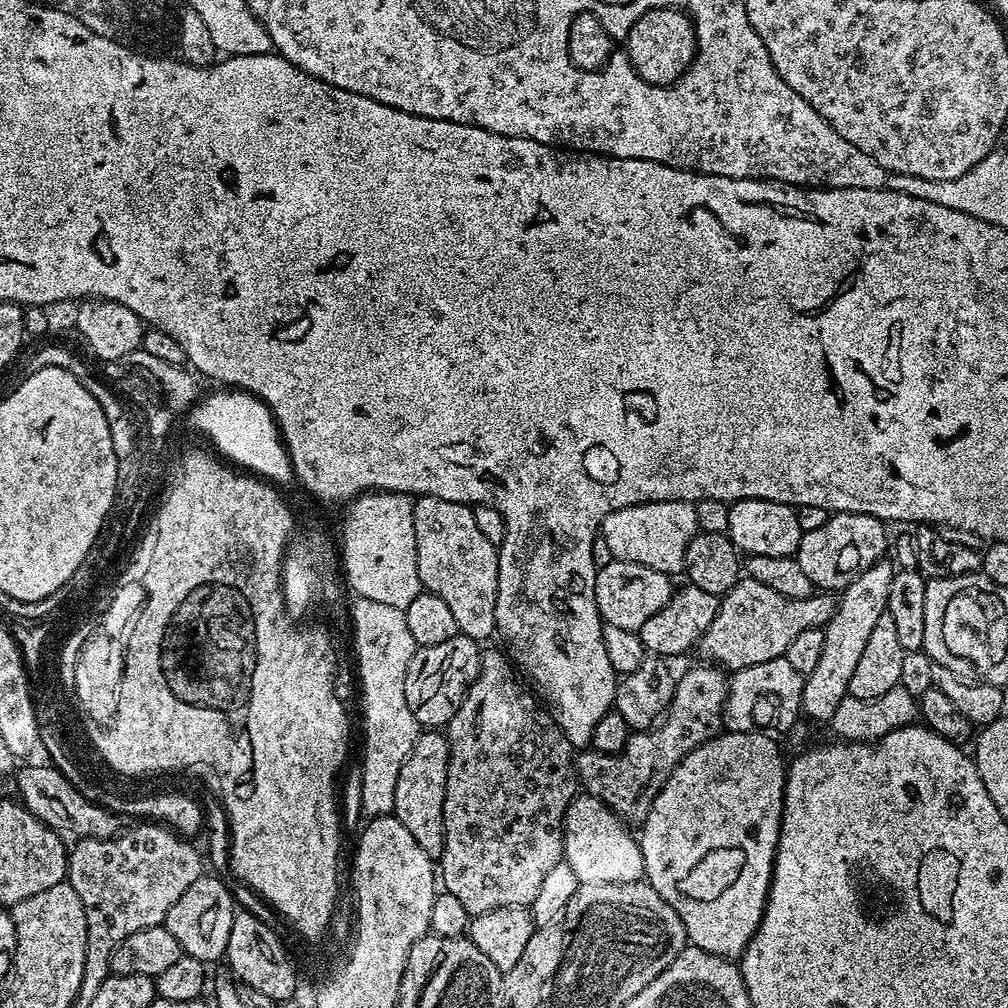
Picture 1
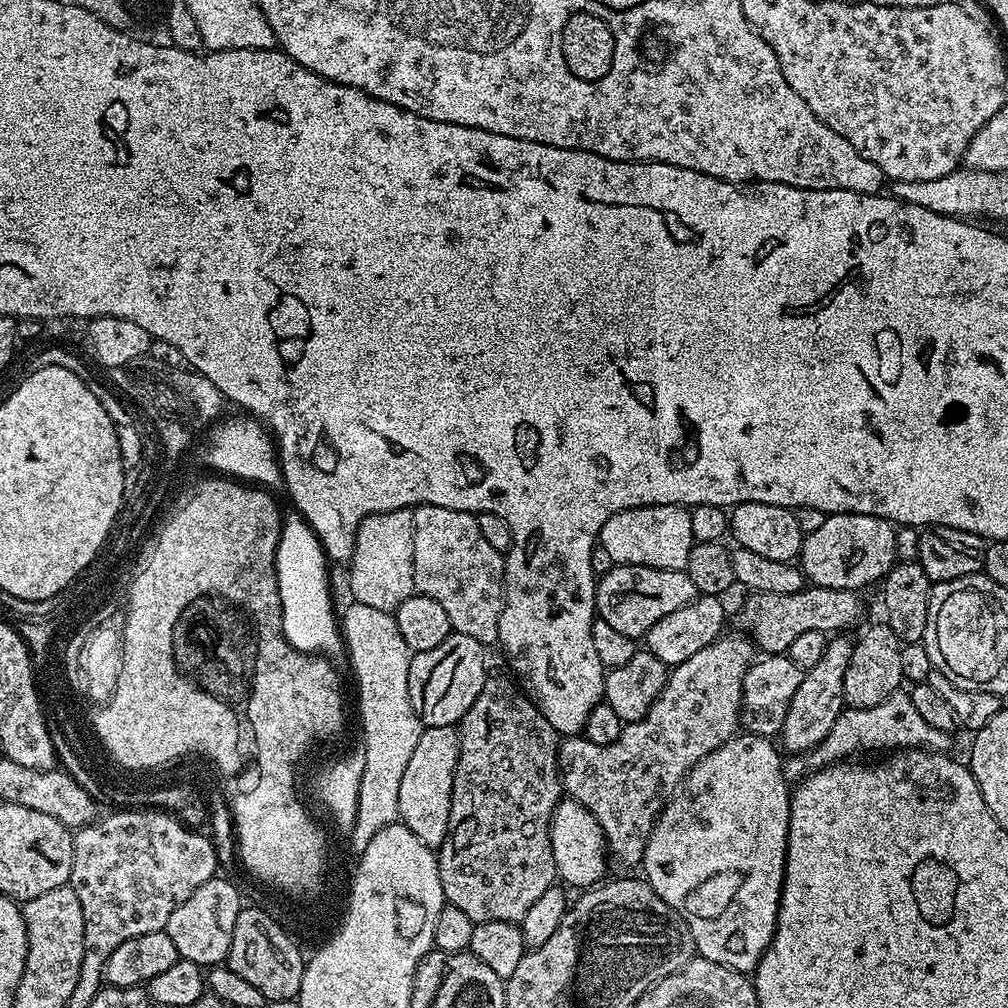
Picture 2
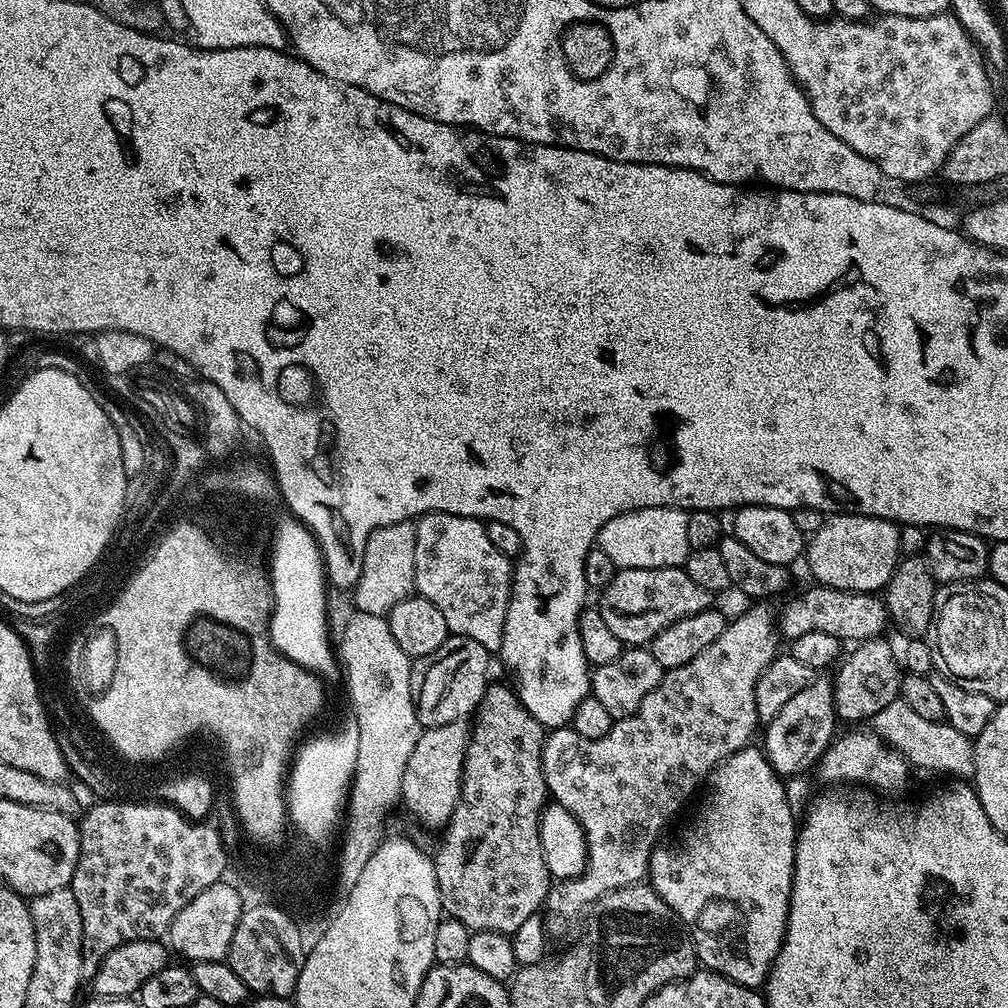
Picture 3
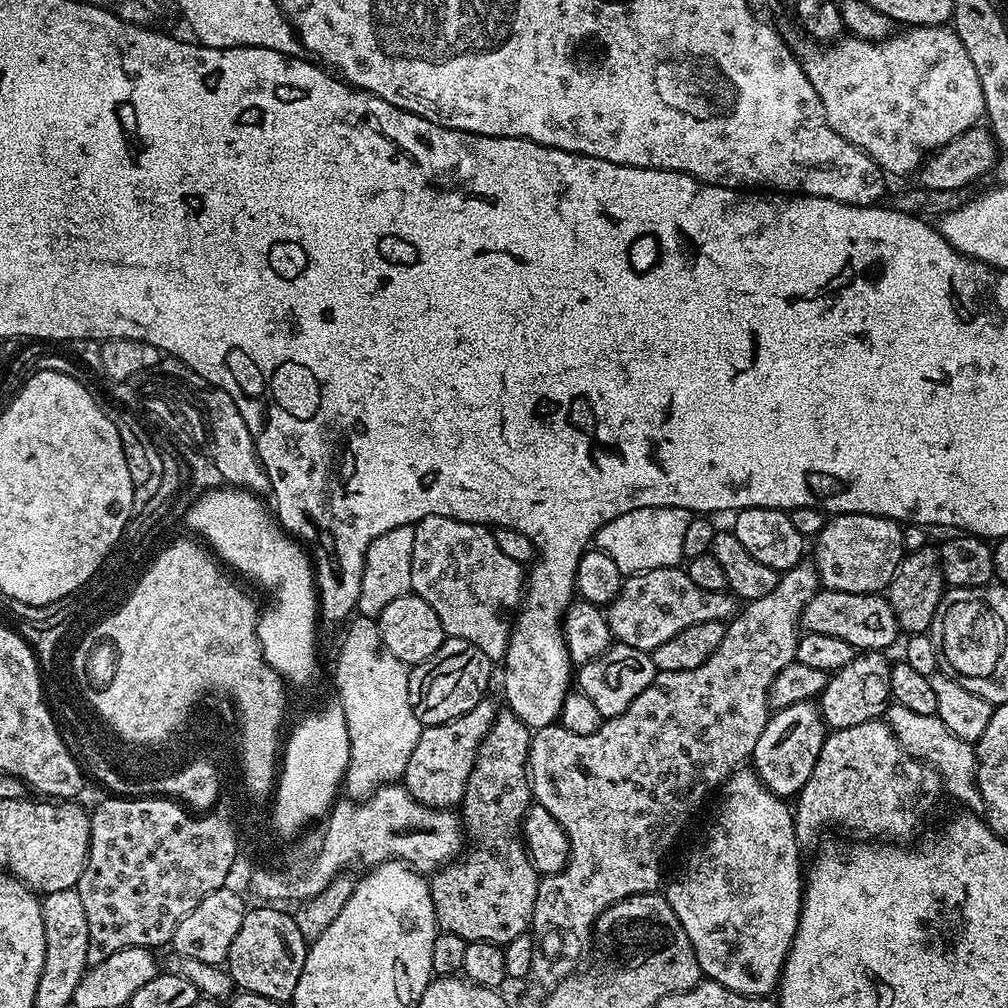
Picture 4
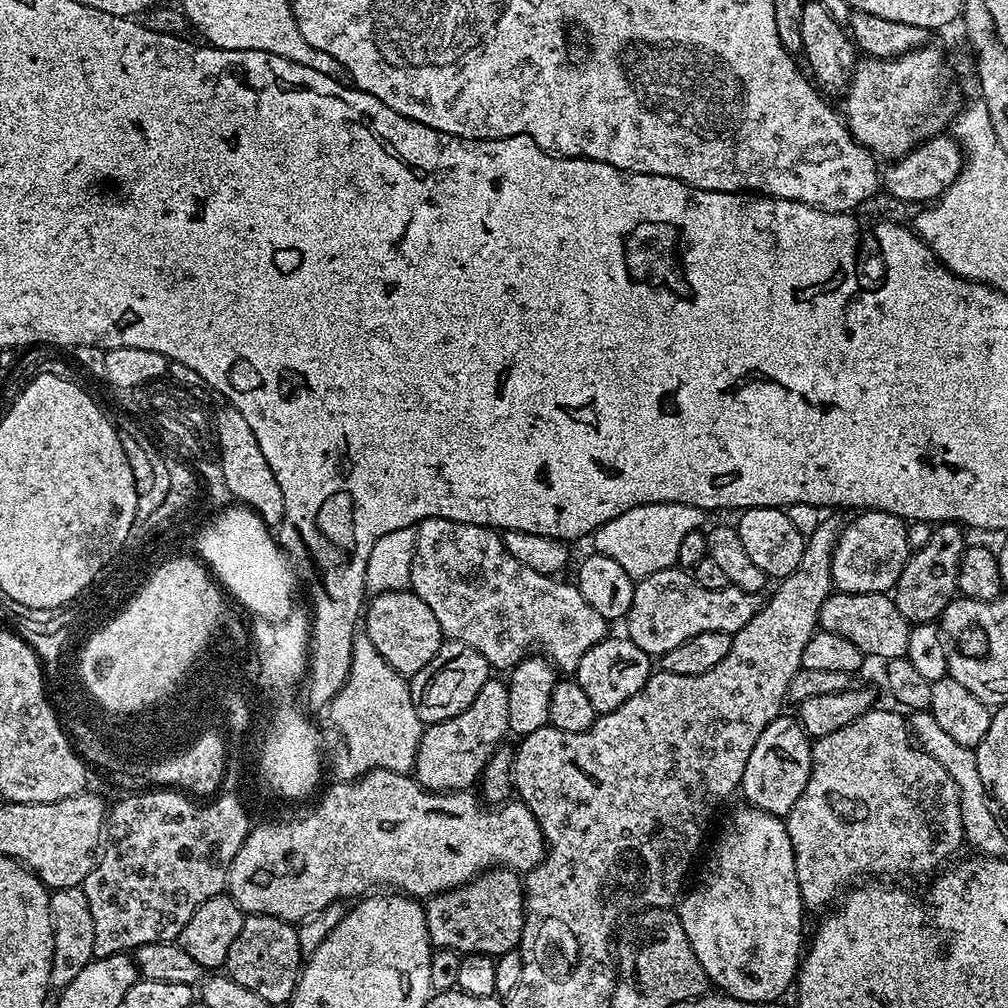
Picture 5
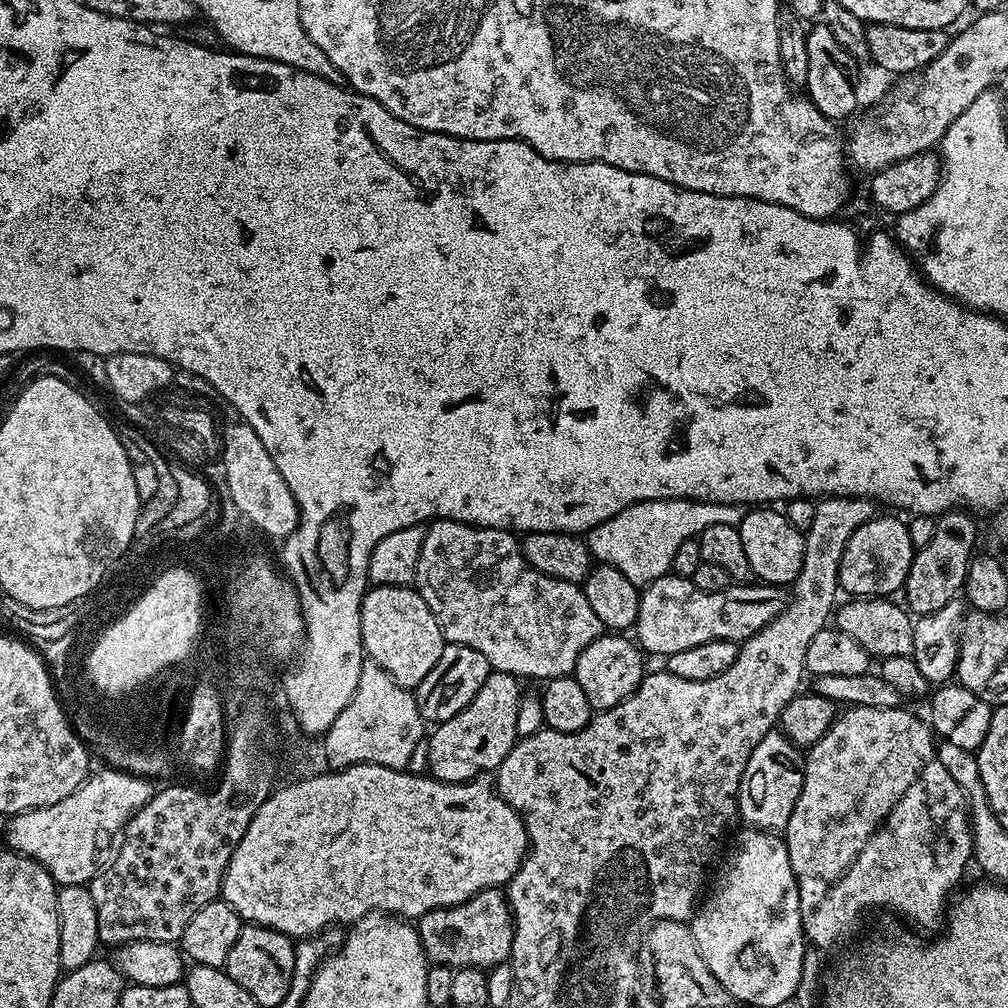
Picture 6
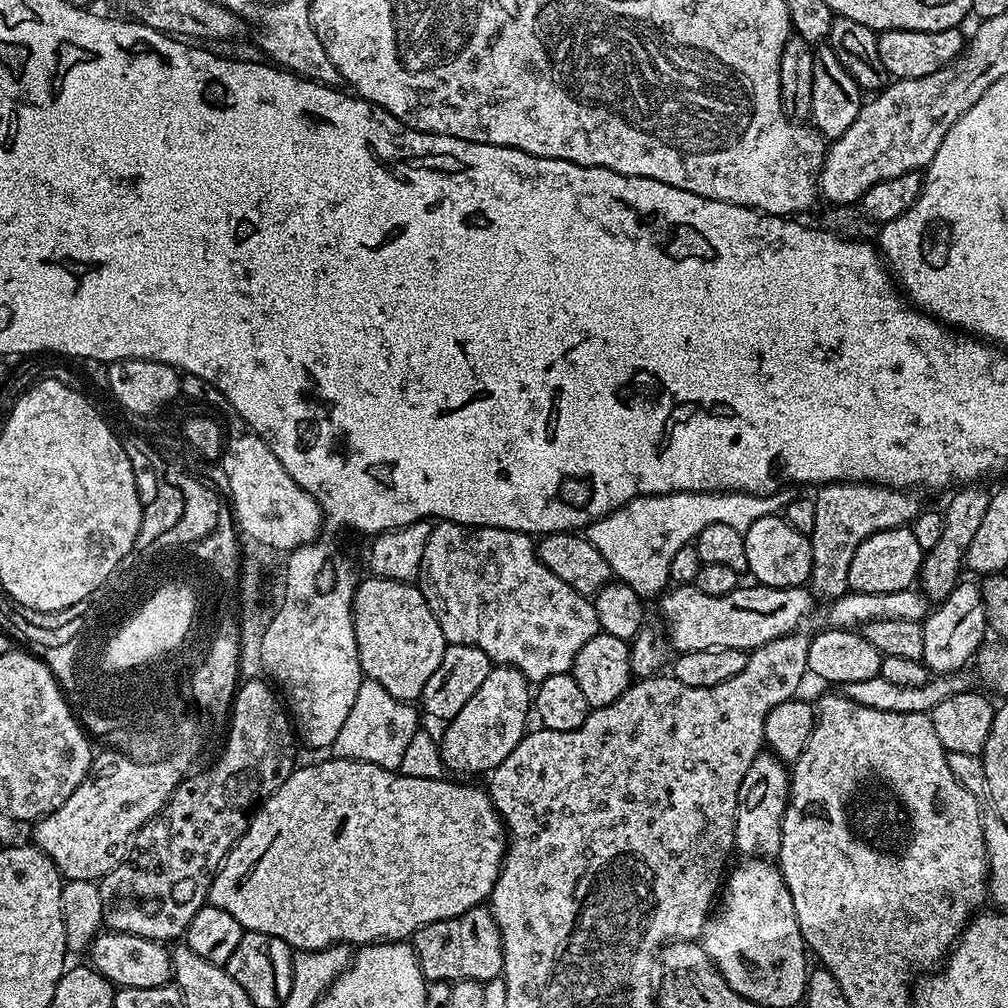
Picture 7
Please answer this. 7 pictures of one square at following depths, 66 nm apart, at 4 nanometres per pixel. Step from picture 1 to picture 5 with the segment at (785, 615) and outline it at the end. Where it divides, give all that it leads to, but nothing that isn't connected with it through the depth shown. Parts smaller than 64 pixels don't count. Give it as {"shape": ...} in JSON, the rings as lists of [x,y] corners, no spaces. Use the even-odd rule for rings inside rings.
{"shape":[[[833,591],[826,602],[822,602],[819,627],[830,634],[842,634],[842,638],[850,638],[850,642],[854,642],[854,646],[858,646],[865,657],[877,656],[880,662],[908,654],[909,622],[902,618],[902,614],[898,614],[898,606],[892,601],[891,595],[883,592],[854,594]]]}

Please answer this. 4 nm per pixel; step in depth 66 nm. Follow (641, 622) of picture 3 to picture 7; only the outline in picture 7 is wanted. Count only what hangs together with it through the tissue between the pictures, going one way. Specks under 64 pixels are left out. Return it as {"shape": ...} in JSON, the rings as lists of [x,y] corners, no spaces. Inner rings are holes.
{"shape":[[[690,584],[672,586],[659,597],[666,639],[677,653],[711,648],[751,650],[779,636],[791,636],[808,616],[814,596],[807,587],[766,588],[737,586],[730,594],[702,594]]]}

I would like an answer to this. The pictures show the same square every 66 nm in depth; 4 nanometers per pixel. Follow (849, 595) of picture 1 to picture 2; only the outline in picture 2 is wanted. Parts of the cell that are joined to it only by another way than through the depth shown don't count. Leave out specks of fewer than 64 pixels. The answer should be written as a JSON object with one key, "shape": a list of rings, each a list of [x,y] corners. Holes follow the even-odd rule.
{"shape":[[[836,634],[829,639],[826,654],[822,654],[821,660],[804,672],[798,691],[794,698],[790,698],[790,710],[786,710],[786,722],[778,737],[785,753],[799,754],[817,748],[826,738],[826,734],[830,734],[830,726],[834,726],[838,714],[844,711],[846,668],[850,666],[854,645],[846,637],[844,634]]]}

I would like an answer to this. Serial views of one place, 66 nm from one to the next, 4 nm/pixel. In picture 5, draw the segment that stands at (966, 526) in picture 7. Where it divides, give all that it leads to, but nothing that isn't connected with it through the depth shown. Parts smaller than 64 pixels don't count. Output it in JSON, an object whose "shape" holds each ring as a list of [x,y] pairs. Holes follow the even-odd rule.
{"shape":[[[941,523],[933,531],[926,546],[909,555],[906,566],[891,593],[892,601],[898,606],[898,614],[902,614],[902,618],[906,618],[909,625],[939,621],[948,603],[957,595],[956,583],[960,559],[966,547],[963,534],[965,535],[961,525]]]}

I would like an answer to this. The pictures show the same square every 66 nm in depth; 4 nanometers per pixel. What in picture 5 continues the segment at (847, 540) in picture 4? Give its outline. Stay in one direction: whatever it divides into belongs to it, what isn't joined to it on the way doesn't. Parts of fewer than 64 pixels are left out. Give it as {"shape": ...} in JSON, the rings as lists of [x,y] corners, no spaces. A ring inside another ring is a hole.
{"shape":[[[861,511],[845,523],[832,555],[832,582],[837,592],[866,594],[891,593],[906,566],[910,551],[907,544],[908,524],[894,514]]]}

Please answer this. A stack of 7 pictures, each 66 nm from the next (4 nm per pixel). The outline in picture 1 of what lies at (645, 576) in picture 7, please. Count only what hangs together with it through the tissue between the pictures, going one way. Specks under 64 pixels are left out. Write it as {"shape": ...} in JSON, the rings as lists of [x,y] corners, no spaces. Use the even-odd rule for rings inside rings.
{"shape":[[[667,500],[614,510],[600,523],[599,535],[606,542],[606,546],[610,546],[612,559],[638,562],[642,566],[650,566],[650,570],[658,570],[675,577],[683,573],[686,546],[690,546],[697,531],[695,503]]]}

